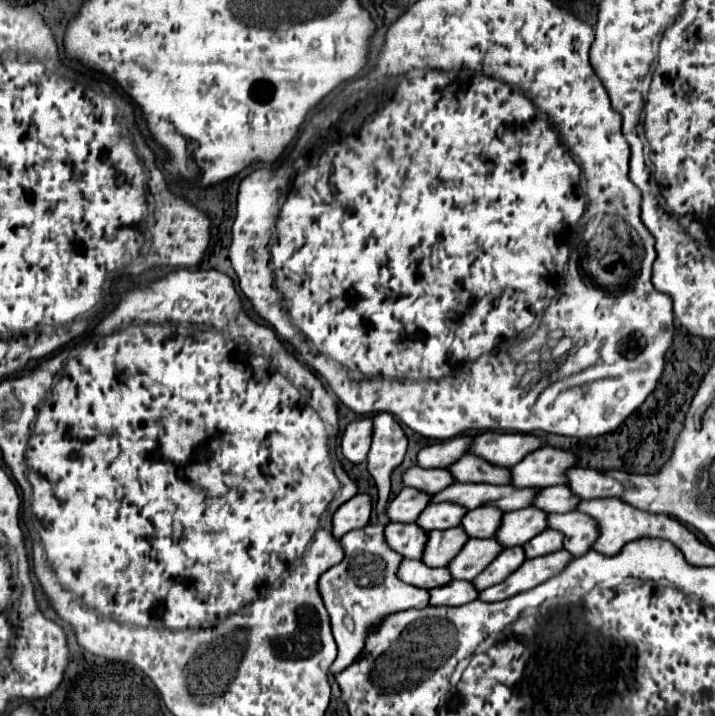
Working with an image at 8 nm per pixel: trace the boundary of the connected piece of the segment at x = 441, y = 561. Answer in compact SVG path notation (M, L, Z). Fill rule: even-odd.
M461 526L449 528L449 530L433 530L427 536L429 536L429 540L425 544L421 562L425 562L425 566L429 566L429 568L447 566L453 560L453 556L467 542L467 536L461 530Z

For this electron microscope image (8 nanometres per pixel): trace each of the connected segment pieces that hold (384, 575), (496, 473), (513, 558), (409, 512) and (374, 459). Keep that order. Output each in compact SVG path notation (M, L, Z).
M367 524L365 528L351 530L339 542L345 552L343 560L319 578L319 594L331 616L331 628L339 648L331 672L347 668L361 654L369 626L373 626L387 614L409 608L425 608L429 602L427 590L409 586L395 576L403 556L389 550L389 546L385 544L383 524Z
M461 456L461 460L453 462L447 468L453 474L455 482L483 482L483 484L507 484L509 482L509 468L497 468L477 456Z
M515 546L515 548L505 548L489 566L487 570L483 570L475 580L473 580L473 586L475 590L485 590L493 584L499 584L503 582L511 572L515 572L525 560L525 554L523 554L523 548L521 546Z
M403 488L385 508L385 516L391 522L415 522L421 510L429 504L429 494Z
M377 414L373 418L373 442L367 454L367 470L379 488L379 516L389 498L389 476L403 462L405 452L407 436L399 422L391 414Z

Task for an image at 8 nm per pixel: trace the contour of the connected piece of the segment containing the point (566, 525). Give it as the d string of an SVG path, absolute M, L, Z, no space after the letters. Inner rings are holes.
M579 512L549 514L547 528L553 528L563 534L563 548L571 556L581 556L591 550L591 544L597 538L597 526L593 524L593 518Z

